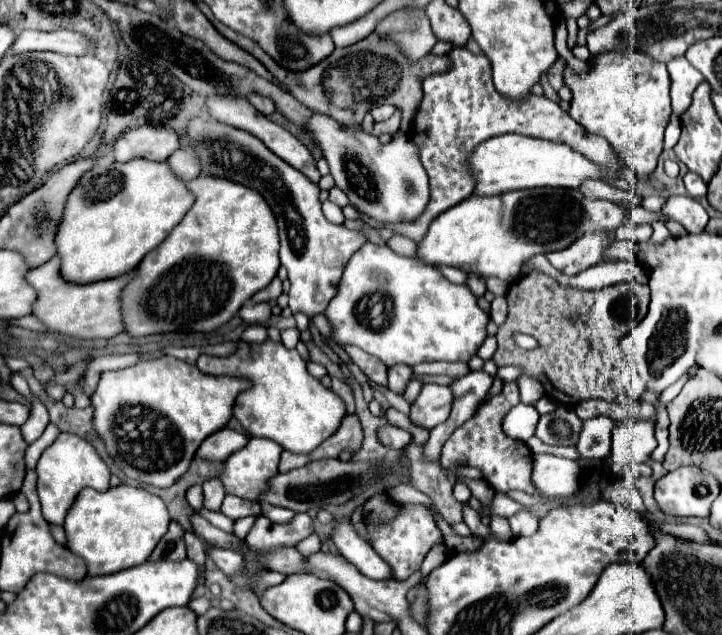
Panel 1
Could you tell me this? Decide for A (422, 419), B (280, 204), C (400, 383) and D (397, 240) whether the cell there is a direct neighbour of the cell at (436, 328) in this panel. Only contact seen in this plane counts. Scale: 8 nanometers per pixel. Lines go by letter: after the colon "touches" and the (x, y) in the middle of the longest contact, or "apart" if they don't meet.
A: apart
B: touches (341, 276)
C: touches (401, 363)
D: touches (398, 253)

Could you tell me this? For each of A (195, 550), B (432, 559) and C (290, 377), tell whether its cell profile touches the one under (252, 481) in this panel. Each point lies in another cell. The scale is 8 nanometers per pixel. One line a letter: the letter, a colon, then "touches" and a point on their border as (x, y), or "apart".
A: apart
B: apart
C: touches (269, 439)

